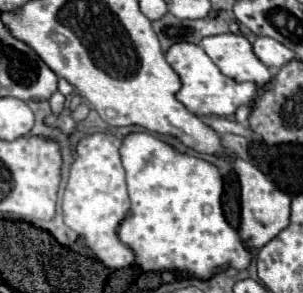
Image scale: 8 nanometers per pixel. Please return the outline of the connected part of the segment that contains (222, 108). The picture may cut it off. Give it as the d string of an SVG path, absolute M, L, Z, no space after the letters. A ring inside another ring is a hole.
M175 43L167 51L167 63L173 67L173 71L181 77L181 91L177 93L177 99L195 115L199 117L231 117L241 105L251 105L257 99L257 85L255 83L237 83L229 77L225 77L217 65L209 59L209 55L195 43Z

